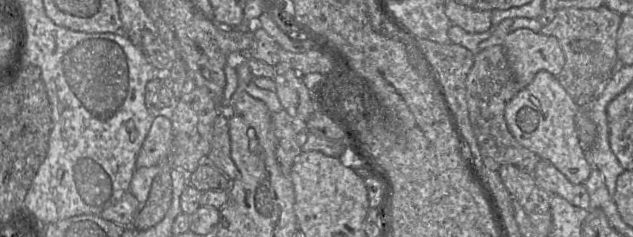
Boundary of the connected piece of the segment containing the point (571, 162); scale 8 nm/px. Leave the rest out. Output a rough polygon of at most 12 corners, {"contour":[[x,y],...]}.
{"contour":[[539,71],[505,108],[514,138],[573,184],[591,165],[578,106]]}

